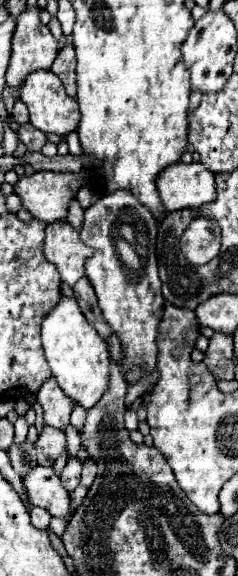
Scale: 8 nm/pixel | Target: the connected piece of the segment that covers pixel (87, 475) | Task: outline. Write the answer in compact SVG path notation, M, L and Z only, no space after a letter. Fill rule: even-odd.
M86 458L84 460L84 472L82 472L82 486L92 486L92 482L94 482L94 478L96 478L96 460L92 460L92 458ZM90 464L90 466L88 466Z

